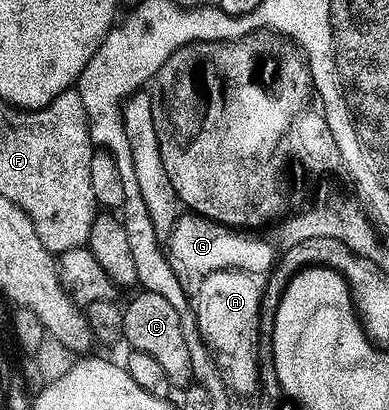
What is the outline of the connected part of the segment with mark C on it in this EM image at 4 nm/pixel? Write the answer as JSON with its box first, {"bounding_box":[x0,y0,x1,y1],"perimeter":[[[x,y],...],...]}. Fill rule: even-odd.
{"bounding_box":[123,292,194,387],"perimeter":[[[138,292],[138,297],[123,309],[123,341],[129,344],[130,350],[138,349],[152,355],[163,367],[170,386],[185,387],[194,380],[191,369],[191,351],[187,351],[187,343],[183,340],[183,327],[179,324],[179,311],[163,299],[163,295]]]}

